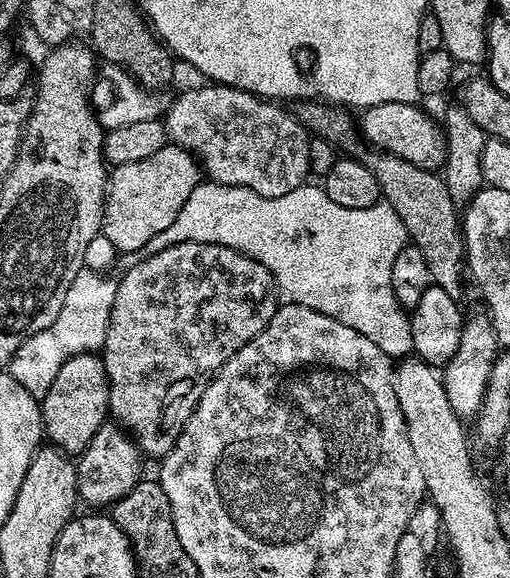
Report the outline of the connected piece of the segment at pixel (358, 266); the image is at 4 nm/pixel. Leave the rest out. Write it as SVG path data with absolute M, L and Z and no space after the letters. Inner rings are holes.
M204 180L190 192L190 200L186 200L178 216L174 216L174 224L170 224L166 232L158 232L146 250L153 254L179 242L234 248L268 269L281 299L314 308L314 312L322 312L346 324L346 328L362 332L366 340L374 340L374 344L393 360L403 360L413 353L412 319L402 312L392 287L394 260L398 252L409 245L410 239L402 220L398 220L398 212L394 212L388 202L381 200L370 208L342 208L342 204L334 204L319 185L305 184L294 188L294 192L286 192L286 196L263 198L245 186L223 186Z

